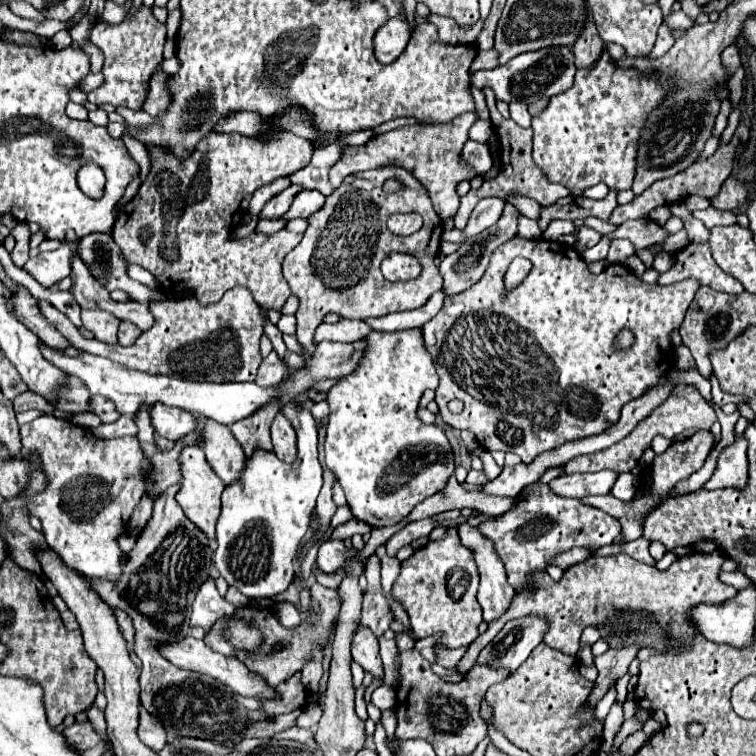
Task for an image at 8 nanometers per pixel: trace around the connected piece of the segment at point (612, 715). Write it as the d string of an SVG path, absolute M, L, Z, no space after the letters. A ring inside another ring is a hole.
M614 703L610 707L610 713L606 717L606 725L604 725L604 737L602 737L602 751L604 753L612 753L612 745L614 745L614 737L616 737L616 731L620 729L624 721L624 713L622 713L622 703Z

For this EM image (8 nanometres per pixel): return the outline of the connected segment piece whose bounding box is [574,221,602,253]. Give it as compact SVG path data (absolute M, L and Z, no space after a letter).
M574 221L574 225L578 227L578 239L580 239L580 247L578 247L578 251L580 251L580 253L586 251L586 247L594 247L594 245L602 239L602 235L600 235L598 231L586 227L584 221Z

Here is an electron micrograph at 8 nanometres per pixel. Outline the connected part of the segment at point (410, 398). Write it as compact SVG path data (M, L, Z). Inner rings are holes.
M420 329L380 333L374 331L366 337L368 349L360 367L342 377L328 393L330 423L326 433L326 467L336 475L346 493L348 505L356 519L370 527L388 527L400 523L410 511L426 497L442 491L456 469L450 441L442 427L424 425L418 417L418 401L426 389L438 387L436 367L424 347Z

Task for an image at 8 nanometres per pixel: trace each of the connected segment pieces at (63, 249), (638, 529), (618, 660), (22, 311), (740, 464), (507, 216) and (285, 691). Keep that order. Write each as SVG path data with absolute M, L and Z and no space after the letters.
M64 241L56 251L30 257L22 269L48 289L70 275L70 253L74 253L76 247L78 241Z
M602 495L602 497L584 497L582 499L586 505L598 507L604 513L612 515L614 519L618 519L622 523L622 533L626 541L634 541L638 537L642 537L644 531L644 517L658 507L660 497L658 495L644 495L638 497L630 503L624 503L612 495Z
M624 645L618 649L608 649L606 653L594 657L594 663L598 669L598 679L596 679L596 687L588 701L590 707L594 707L606 695L612 681L616 681L620 675L624 675L628 671L628 665L638 655L638 651L640 651L640 647L636 647L636 645Z
M20 287L18 293L14 295L14 311L18 313L18 319L32 331L36 333L48 347L56 347L56 349L66 349L70 347L70 343L56 331L54 325L50 325L40 309L38 309L38 301L28 293L28 289Z
M736 437L734 445L728 445L720 451L714 475L702 485L702 489L718 487L742 487L748 481L748 459L746 459L746 437Z
M506 205L504 215L500 217L500 221L496 225L492 225L490 229L482 231L476 237L470 237L464 245L460 245L460 249L456 253L444 257L444 261L440 263L440 275L444 279L444 287L442 287L444 295L450 297L450 295L456 295L456 293L462 293L462 291L470 289L482 277L482 273L486 271L484 267L490 261L490 253L494 253L494 249L498 245L502 245L504 241L512 239L514 233L516 233L516 209L512 205Z
M294 673L290 679L286 679L282 685L276 687L280 693L278 701L264 703L264 709L270 717L290 713L296 707L304 707L306 701L298 701L298 697L304 697L304 685L300 681L300 673Z

